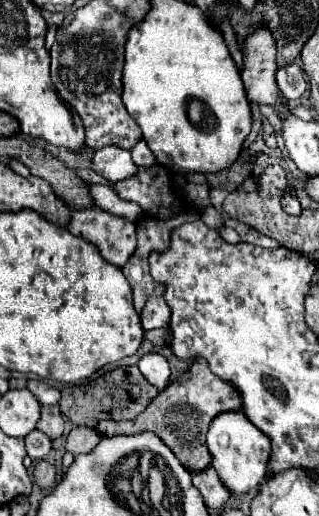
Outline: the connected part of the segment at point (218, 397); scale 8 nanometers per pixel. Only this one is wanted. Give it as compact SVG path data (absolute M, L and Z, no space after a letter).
M195 359L193 367L181 375L181 381L171 381L145 409L145 413L135 421L101 421L97 425L97 431L101 437L113 437L113 435L131 435L131 433L143 433L153 431L183 463L183 467L191 473L203 471L211 463L211 455L205 445L205 433L211 423L211 419L221 411L239 411L241 409L241 395L235 387L231 387L227 381L215 377L209 369L203 369L203 359Z

